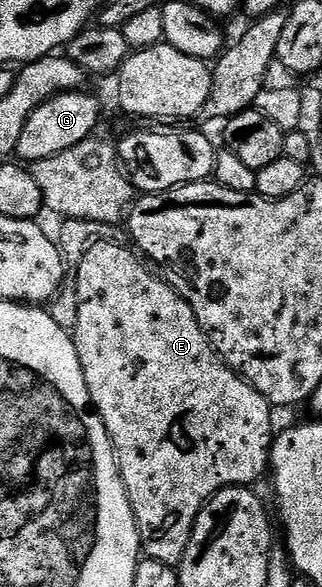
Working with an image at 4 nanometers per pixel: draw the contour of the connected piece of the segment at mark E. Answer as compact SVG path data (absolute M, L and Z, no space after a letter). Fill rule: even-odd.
M98 242L87 250L87 255L79 261L73 289L77 303L77 328L73 331L77 356L81 360L81 368L85 376L85 384L89 388L91 404L100 420L105 424L111 447L115 449L115 459L119 465L119 475L125 484L125 492L129 496L129 504L133 508L135 523L139 529L139 540L144 555L167 566L178 567L179 561L185 556L185 548L191 539L193 524L210 498L226 490L228 486L254 487L259 477L268 473L271 465L271 413L273 407L234 370L224 364L223 359L215 353L207 334L201 328L193 308L182 293L178 294L167 282L154 278L141 261L138 253L132 252L127 246L118 246L115 242Z

